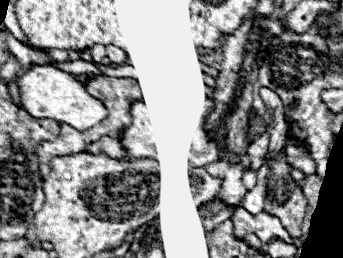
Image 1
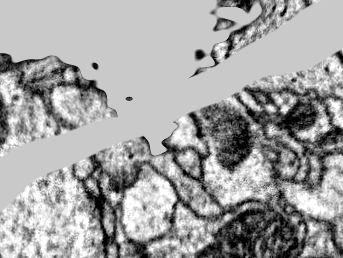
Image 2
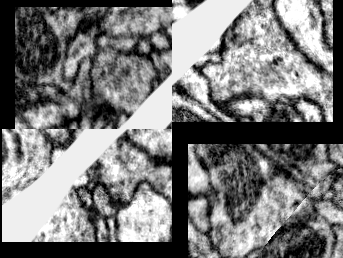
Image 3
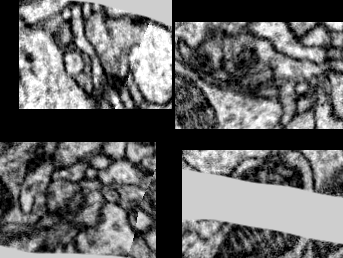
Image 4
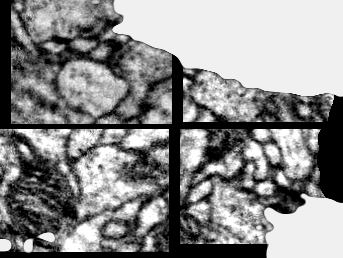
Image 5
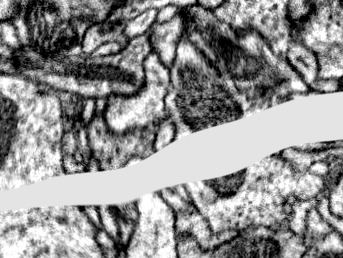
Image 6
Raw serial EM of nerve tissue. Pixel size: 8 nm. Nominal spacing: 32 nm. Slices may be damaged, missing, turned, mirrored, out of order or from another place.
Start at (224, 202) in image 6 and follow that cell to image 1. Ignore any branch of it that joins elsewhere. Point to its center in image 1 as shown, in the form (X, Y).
(89, 204)

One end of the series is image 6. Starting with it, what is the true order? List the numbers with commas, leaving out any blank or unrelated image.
6, 1, 4, 3, 2, 5

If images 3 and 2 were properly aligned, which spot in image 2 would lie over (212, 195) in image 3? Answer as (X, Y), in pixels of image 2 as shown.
(201, 147)

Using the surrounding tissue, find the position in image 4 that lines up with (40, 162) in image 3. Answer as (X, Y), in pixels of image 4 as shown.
(53, 75)

